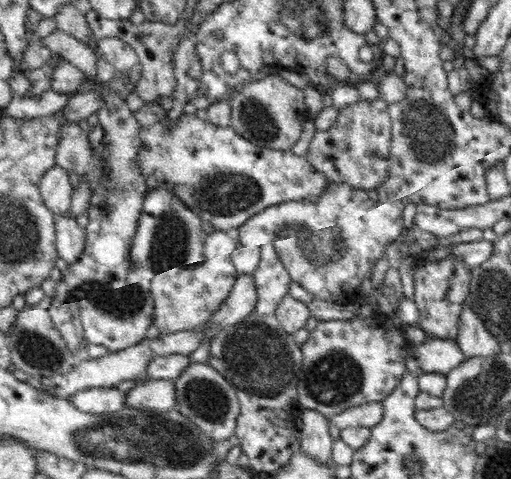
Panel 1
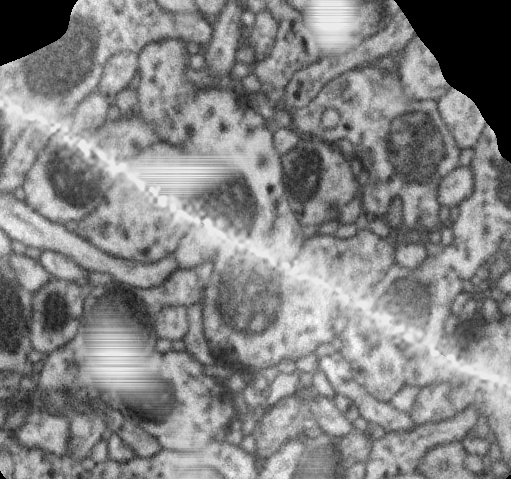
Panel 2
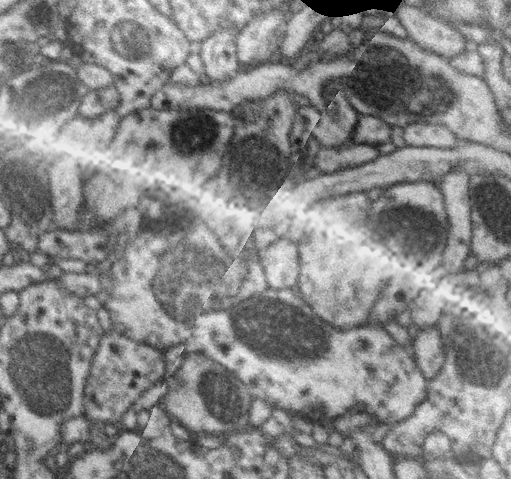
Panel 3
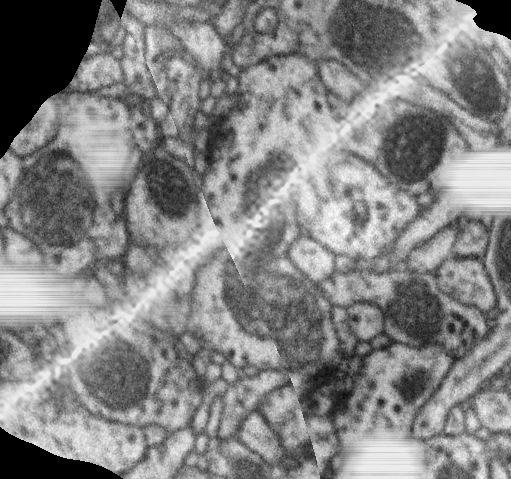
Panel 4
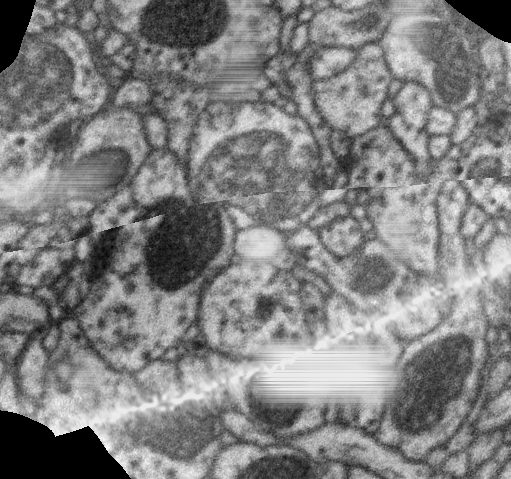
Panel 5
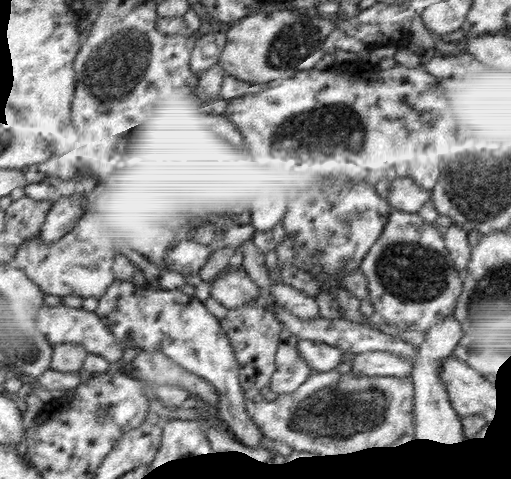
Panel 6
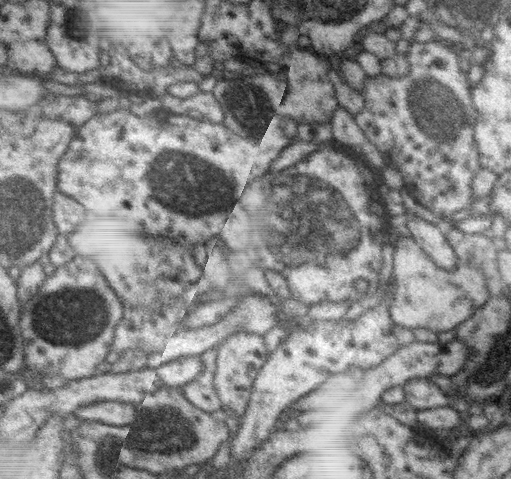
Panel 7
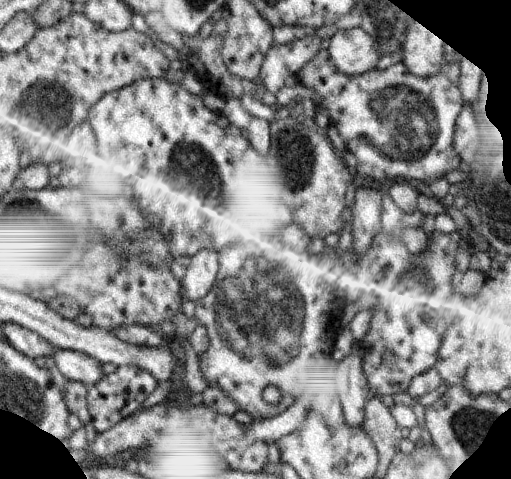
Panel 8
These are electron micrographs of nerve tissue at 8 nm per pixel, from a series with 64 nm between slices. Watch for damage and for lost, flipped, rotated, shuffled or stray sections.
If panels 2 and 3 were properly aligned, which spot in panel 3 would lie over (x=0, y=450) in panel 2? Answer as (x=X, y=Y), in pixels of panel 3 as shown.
(x=274, y=2)

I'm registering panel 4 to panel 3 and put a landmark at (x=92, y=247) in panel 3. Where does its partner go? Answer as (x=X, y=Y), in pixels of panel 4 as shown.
(x=245, y=397)

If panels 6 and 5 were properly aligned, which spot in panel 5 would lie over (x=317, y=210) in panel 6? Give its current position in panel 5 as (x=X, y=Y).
(x=239, y=291)

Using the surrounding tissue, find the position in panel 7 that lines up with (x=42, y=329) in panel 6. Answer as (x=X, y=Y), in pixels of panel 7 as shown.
(x=451, y=365)

